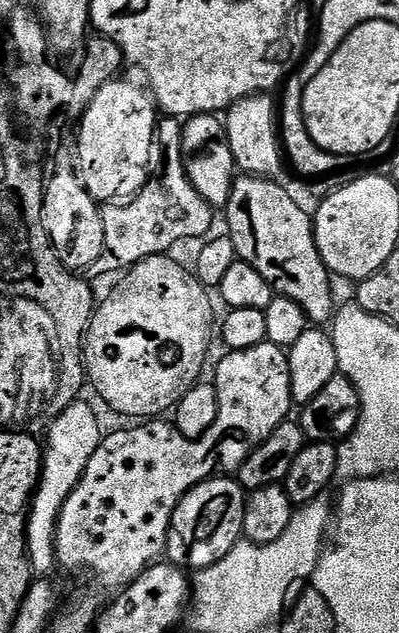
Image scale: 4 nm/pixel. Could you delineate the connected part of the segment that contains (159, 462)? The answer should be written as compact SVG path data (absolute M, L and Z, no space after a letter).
M262 343L245 350L231 350L228 356L215 368L213 383L217 390L217 422L201 434L201 438L187 440L175 428L174 423L139 422L136 428L124 427L122 432L103 436L99 441L85 474L63 503L59 521L55 527L55 559L58 567L79 576L87 571L87 576L95 580L99 588L110 594L129 587L138 576L156 563L167 551L167 531L173 518L173 510L185 498L193 486L218 477L220 474L238 473L239 467L249 458L249 454L279 424L293 412L291 399L291 379L287 352L276 344Z

